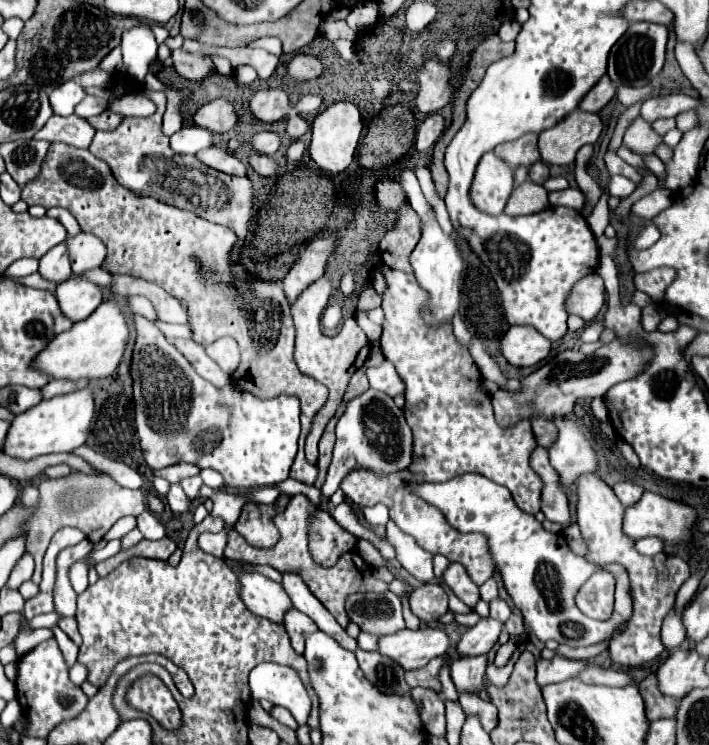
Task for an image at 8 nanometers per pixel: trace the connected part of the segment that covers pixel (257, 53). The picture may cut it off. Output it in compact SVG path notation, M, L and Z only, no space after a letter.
M206 47L204 49L206 55L218 53L222 57L228 57L232 61L232 67L240 67L240 65L252 65L258 71L260 79L268 79L274 69L278 67L278 61L272 53L264 51L264 49L224 49L224 47Z

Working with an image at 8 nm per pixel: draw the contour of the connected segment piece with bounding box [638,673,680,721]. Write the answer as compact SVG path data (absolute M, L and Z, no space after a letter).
M648 675L640 685L640 695L646 703L646 715L648 715L648 721L652 719L662 719L662 717L670 717L674 719L676 717L676 711L678 711L678 705L680 701L676 701L674 697L668 697L668 695L662 695L660 689L658 689L658 679L656 675Z

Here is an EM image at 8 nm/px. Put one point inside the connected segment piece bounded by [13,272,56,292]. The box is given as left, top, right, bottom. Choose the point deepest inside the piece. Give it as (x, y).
(35, 280)

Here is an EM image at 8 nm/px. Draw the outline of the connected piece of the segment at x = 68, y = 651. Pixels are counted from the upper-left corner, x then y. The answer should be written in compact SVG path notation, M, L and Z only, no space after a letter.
M58 625L52 627L52 633L54 633L54 639L56 639L58 645L60 645L60 651L62 651L62 655L64 655L64 659L66 659L68 667L72 667L72 665L76 663L76 659L78 659L78 647L70 641L70 637L68 637Z

